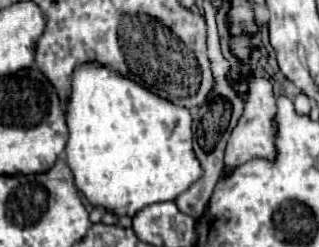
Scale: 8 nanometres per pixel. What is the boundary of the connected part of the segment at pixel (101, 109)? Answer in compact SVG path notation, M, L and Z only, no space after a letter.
M84 62L72 72L72 92L66 104L66 124L70 138L66 142L66 162L74 174L76 188L90 204L102 206L118 216L134 216L142 206L176 200L202 176L202 168L192 152L192 116L186 108L152 94L144 86L110 70L98 62Z

